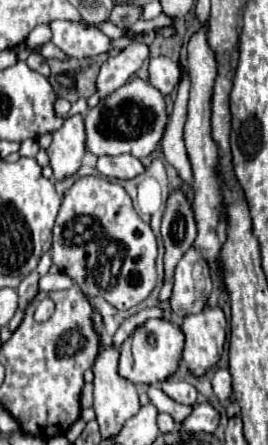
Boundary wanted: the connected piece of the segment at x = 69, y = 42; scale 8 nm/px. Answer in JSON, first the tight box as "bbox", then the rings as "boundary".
{"bbox":[52,21,112,57],"boundary":[[[52,21],[52,43],[60,47],[68,57],[96,57],[112,51],[112,41],[106,35],[100,35],[100,29],[88,21]]]}

